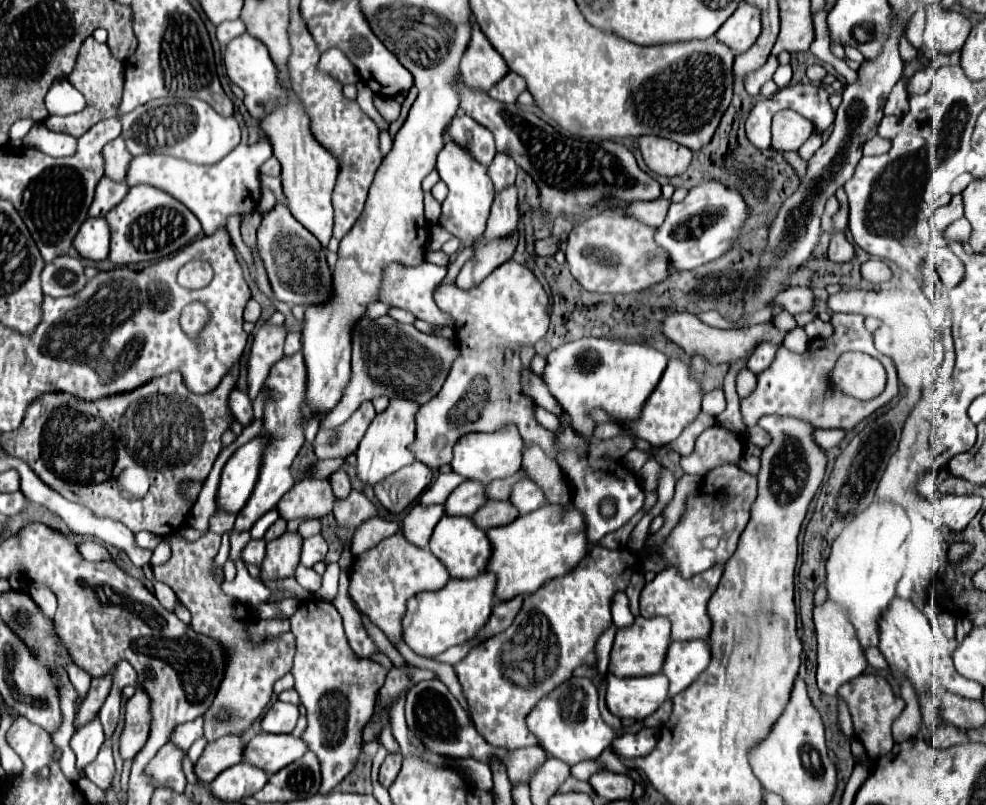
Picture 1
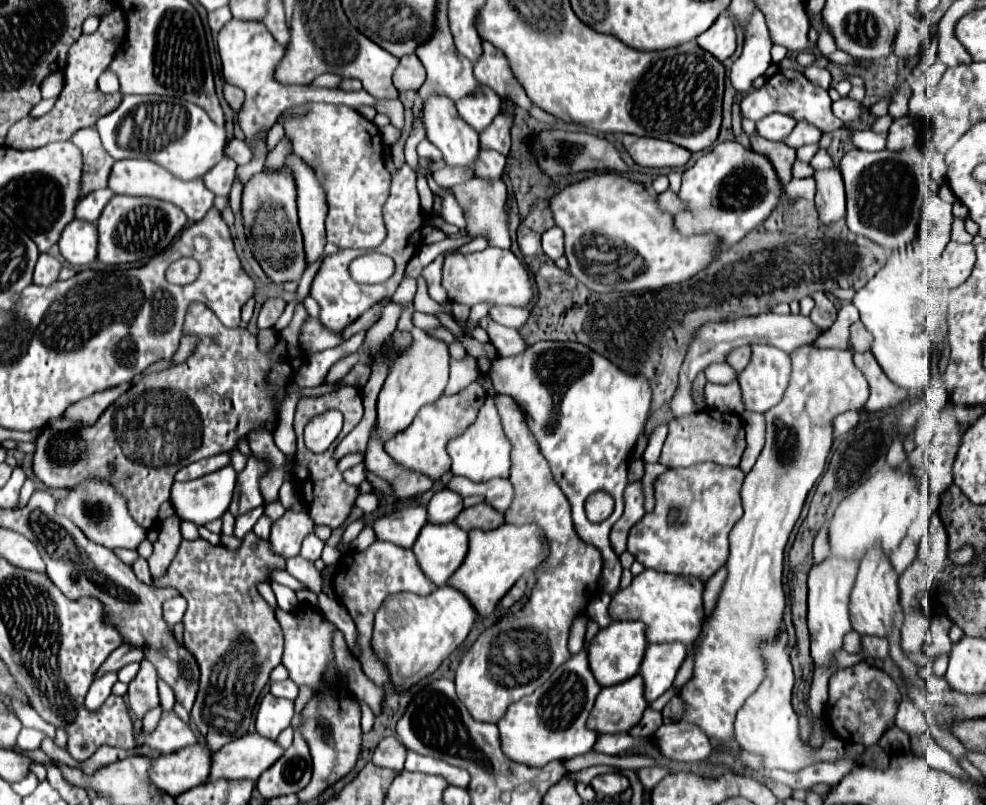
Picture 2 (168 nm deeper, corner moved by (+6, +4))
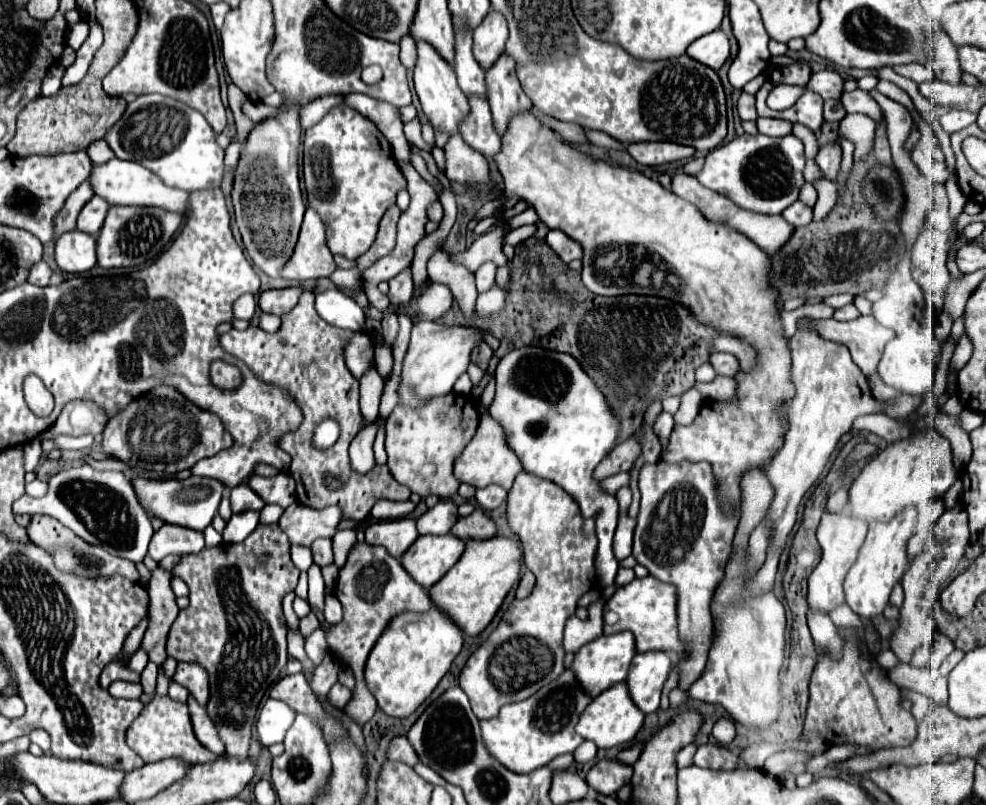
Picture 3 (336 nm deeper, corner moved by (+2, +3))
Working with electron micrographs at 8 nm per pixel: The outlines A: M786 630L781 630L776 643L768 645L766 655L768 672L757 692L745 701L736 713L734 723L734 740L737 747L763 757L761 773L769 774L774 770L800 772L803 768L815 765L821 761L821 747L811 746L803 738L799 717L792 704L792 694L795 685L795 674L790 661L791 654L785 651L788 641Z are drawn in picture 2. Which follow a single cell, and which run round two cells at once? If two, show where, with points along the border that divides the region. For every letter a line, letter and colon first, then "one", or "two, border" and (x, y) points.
A: one

